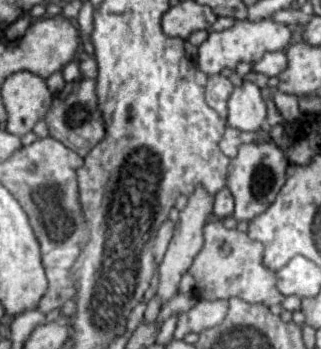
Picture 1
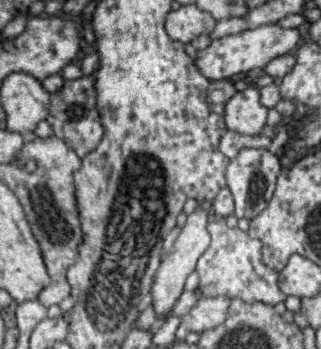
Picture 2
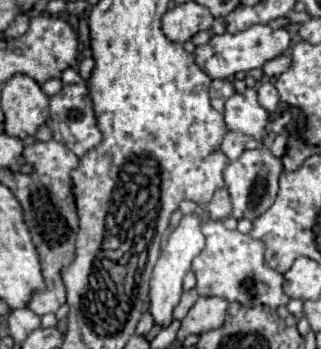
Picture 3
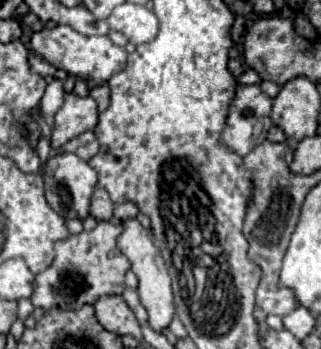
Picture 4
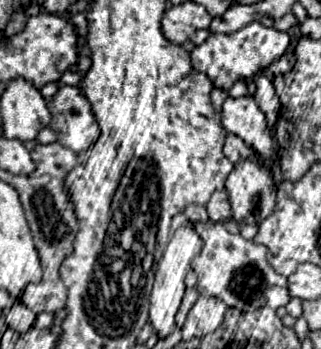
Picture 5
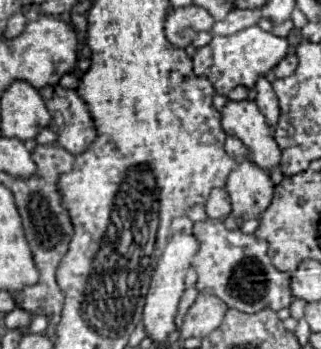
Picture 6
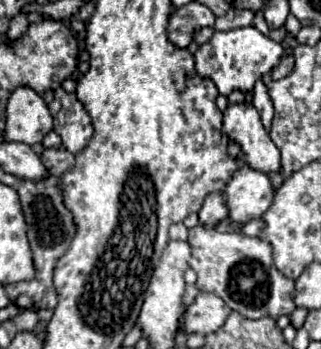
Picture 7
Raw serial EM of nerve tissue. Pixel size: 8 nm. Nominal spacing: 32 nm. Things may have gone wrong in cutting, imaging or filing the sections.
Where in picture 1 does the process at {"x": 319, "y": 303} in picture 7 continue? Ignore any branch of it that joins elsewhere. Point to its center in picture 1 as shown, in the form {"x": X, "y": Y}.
{"x": 299, "y": 277}

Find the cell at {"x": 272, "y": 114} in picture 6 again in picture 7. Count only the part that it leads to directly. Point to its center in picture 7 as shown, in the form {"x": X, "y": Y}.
{"x": 262, "y": 102}

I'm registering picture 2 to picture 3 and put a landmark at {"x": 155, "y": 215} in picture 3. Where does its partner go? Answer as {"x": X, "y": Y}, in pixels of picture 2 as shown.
{"x": 160, "y": 222}

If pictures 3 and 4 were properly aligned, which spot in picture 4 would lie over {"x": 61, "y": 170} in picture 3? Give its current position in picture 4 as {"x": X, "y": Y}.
{"x": 259, "y": 170}

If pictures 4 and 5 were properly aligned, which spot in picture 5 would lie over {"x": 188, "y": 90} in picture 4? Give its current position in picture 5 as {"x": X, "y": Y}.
{"x": 132, "y": 87}

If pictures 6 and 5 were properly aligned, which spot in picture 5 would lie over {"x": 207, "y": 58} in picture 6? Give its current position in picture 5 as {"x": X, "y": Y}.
{"x": 205, "y": 56}

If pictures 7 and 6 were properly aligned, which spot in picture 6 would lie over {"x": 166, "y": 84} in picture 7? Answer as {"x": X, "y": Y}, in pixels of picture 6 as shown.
{"x": 164, "y": 86}

